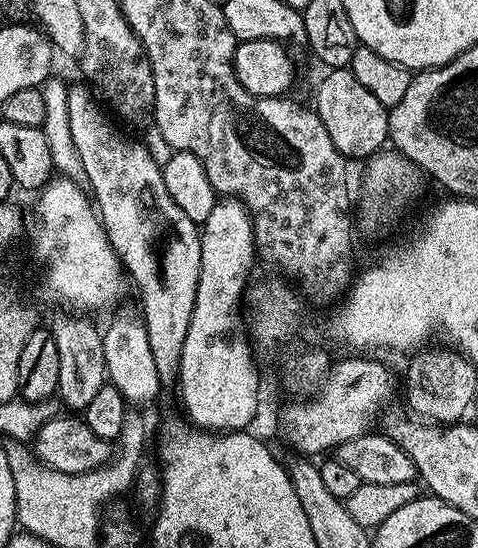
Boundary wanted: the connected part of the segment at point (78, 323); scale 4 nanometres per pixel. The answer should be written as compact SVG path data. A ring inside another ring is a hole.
M63 312L53 322L50 329L59 351L60 379L57 383L57 397L74 412L85 411L93 396L107 381L106 363L104 362L103 338L100 328L96 328L87 317Z

